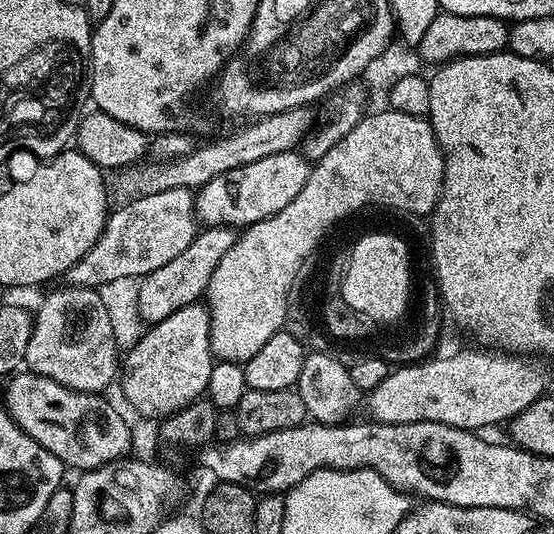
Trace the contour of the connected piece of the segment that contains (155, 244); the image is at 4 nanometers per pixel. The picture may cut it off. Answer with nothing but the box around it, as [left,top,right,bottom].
[63,189,197,289]

